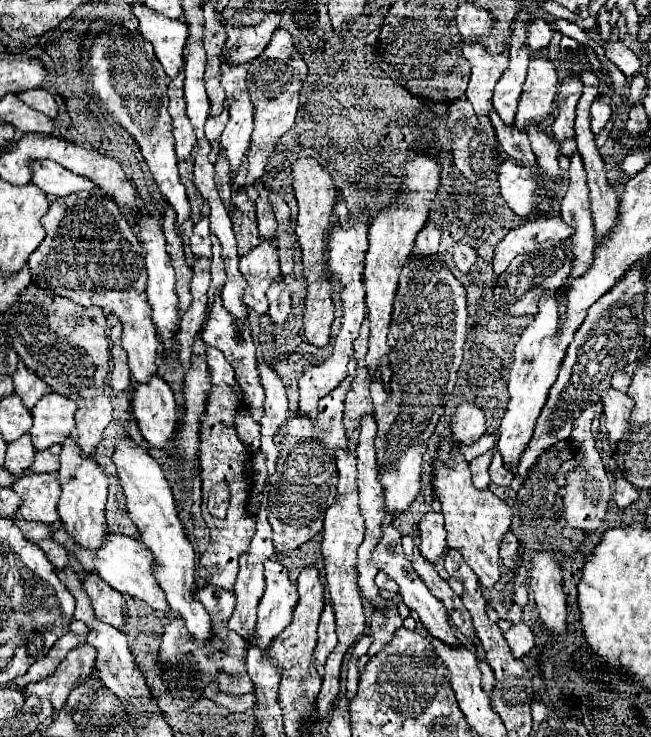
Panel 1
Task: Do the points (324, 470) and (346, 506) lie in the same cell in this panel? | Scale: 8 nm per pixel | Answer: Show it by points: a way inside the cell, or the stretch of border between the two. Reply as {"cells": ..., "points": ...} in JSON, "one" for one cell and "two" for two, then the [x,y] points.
{"cells":"two","points":[[322,532],[324,514],[332,505],[338,493],[338,471],[336,468],[335,451],[338,448],[346,450],[350,448]]}

